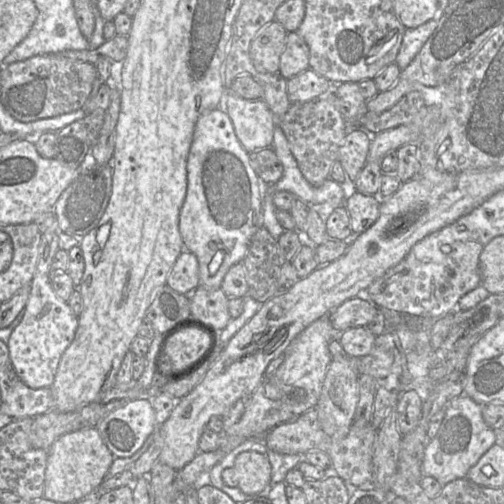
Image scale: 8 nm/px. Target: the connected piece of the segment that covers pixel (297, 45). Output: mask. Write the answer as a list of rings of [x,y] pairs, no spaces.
[[[289,31],[285,49],[280,56],[279,74],[289,79],[309,67],[310,51],[304,38],[297,31]]]

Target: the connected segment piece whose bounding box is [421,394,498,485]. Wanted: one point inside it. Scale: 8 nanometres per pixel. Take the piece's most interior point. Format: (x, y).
(463, 438)

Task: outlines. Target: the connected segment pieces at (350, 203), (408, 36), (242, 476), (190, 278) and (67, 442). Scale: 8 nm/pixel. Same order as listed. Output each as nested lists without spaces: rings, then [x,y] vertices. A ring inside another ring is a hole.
[[[355,192],[345,201],[345,208],[350,217],[354,235],[359,235],[370,228],[379,217],[381,198]]]
[[[435,17],[415,28],[406,28],[395,59],[395,63],[401,70],[405,69],[413,60],[424,43],[437,28],[438,23],[438,17]]]
[[[254,451],[240,453],[234,462],[238,488],[247,495],[264,490],[271,481],[271,464],[266,454]]]
[[[183,251],[168,274],[166,284],[182,295],[190,295],[200,286],[197,257],[190,251]]]
[[[88,427],[59,437],[48,450],[43,497],[60,503],[79,501],[95,492],[105,479],[114,456],[96,427]]]

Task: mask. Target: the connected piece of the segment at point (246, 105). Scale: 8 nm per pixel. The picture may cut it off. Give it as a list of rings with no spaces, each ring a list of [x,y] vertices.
[[[231,89],[226,90],[226,113],[243,148],[252,153],[271,147],[277,121],[267,103],[263,99],[243,99],[232,93]]]

